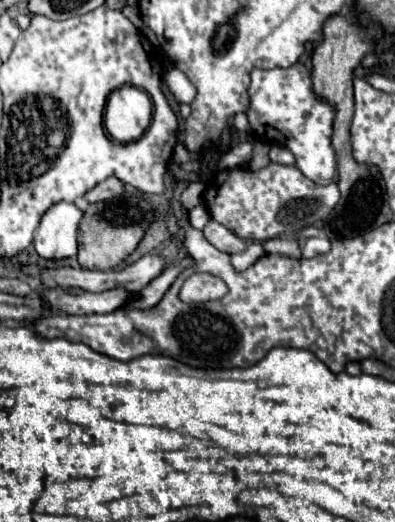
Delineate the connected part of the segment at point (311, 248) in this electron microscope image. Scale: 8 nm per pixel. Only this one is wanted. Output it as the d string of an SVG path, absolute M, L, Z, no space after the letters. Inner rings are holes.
M312 237L312 239L306 239L304 241L302 257L304 259L312 259L312 257L322 255L322 253L328 253L328 251L330 251L330 241L326 237Z

